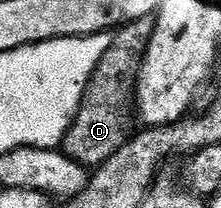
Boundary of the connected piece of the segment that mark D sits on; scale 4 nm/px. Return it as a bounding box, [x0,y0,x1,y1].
[63,19,152,166]

